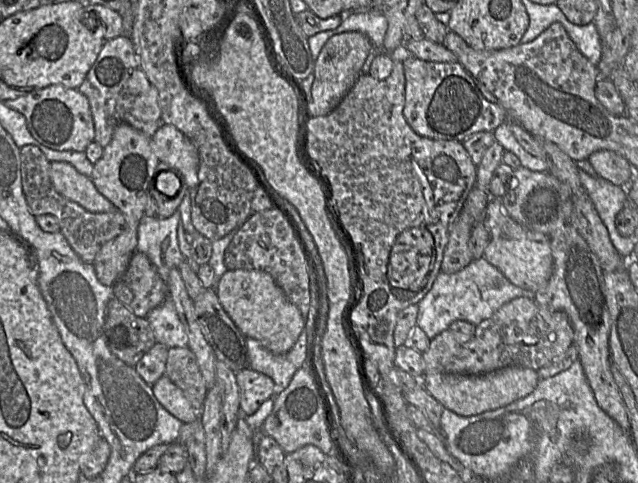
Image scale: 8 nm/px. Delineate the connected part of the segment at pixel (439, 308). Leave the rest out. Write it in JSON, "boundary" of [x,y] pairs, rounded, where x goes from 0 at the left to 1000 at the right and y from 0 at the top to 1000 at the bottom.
{"boundary":[[[759,532],[741,536],[724,559],[699,567],[688,563],[677,596],[655,627],[652,675],[676,704],[704,681],[708,667],[727,663],[745,675],[771,652],[790,629],[812,615],[837,619],[839,607],[803,588]]]}

